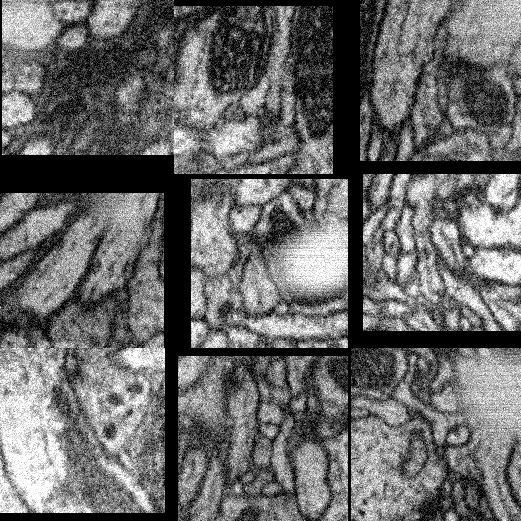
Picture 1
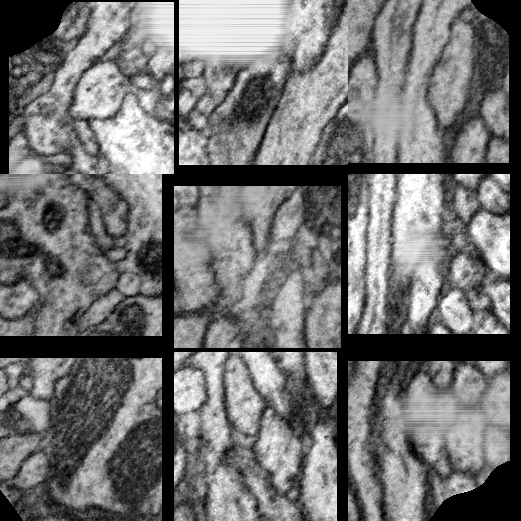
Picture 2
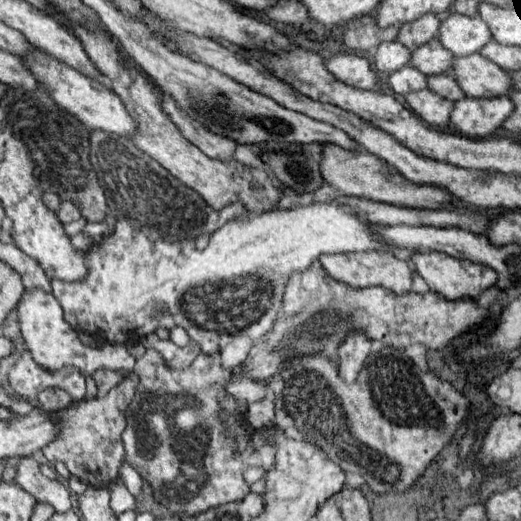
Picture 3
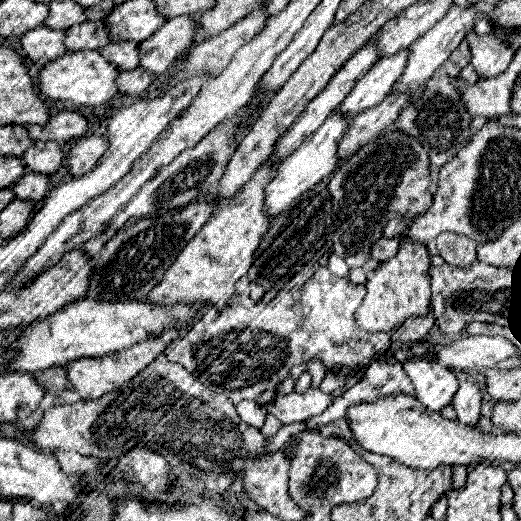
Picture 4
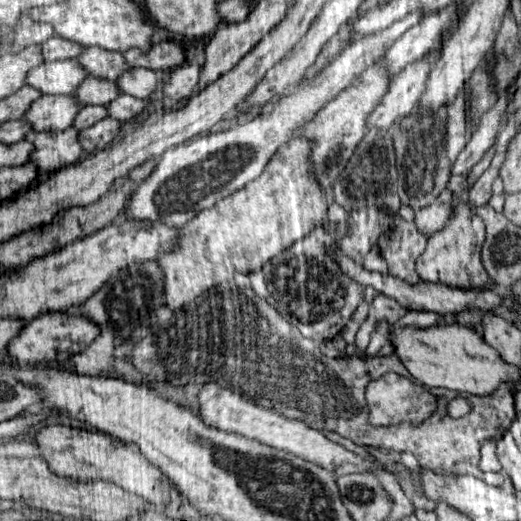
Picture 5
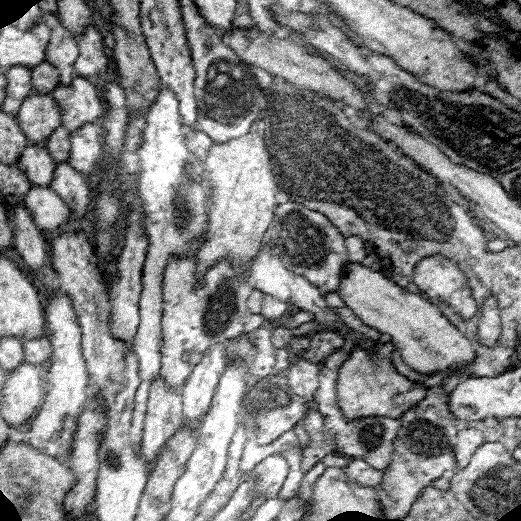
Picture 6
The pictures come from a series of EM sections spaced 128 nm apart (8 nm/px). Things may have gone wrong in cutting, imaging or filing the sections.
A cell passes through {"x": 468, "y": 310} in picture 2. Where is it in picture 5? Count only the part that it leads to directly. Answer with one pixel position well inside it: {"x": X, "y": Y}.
{"x": 140, "y": 83}

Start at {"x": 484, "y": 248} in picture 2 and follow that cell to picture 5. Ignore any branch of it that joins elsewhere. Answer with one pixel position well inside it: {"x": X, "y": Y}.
{"x": 193, "y": 10}

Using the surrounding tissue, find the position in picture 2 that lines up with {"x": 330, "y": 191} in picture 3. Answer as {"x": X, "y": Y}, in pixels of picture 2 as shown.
{"x": 300, "y": 337}

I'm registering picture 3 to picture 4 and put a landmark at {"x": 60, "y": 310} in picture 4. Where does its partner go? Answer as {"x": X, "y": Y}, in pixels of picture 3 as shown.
{"x": 386, "y": 201}

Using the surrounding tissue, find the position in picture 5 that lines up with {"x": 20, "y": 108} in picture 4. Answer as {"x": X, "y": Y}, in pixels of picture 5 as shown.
{"x": 103, "y": 35}

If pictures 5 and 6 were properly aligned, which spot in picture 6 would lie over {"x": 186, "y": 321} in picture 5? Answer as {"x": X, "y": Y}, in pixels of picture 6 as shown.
{"x": 274, "y": 118}

